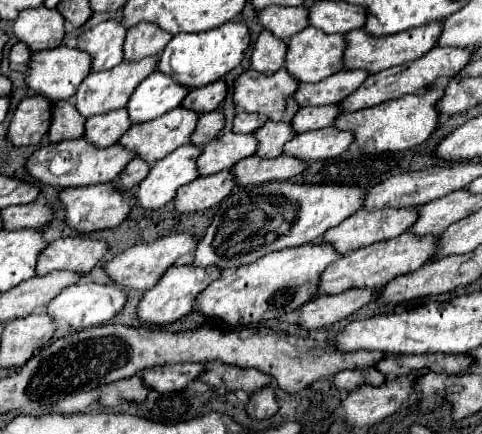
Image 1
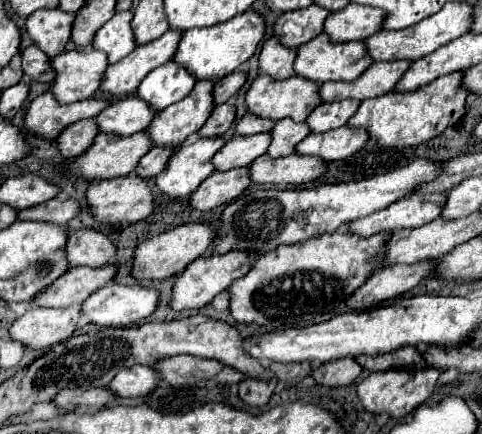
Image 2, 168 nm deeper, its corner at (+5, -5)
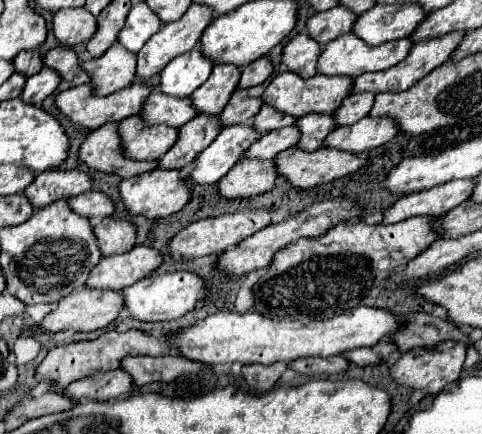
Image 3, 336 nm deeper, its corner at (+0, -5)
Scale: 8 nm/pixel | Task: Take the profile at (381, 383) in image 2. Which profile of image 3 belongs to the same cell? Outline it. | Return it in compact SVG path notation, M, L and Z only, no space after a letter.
M442 342L436 348L414 348L406 354L400 356L400 360L390 366L390 378L404 388L410 390L422 390L426 394L438 394L442 392L442 388L450 382L456 382L462 370L462 362L466 356L466 346L462 342Z

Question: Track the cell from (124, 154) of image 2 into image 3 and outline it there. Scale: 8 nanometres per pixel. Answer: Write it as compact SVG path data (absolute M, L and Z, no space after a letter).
M128 116L118 126L122 154L130 160L158 160L176 142L178 130L170 126L144 128L140 118Z

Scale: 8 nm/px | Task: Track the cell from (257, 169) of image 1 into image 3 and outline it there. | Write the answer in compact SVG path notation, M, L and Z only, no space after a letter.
M294 146L280 152L274 162L278 166L278 174L284 176L292 186L314 188L356 172L360 166L366 164L366 158L334 148L304 152Z

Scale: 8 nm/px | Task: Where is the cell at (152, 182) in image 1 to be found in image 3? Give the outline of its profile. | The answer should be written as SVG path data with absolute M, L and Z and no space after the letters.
M244 124L222 128L216 140L196 156L190 180L196 184L216 184L242 158L242 152L260 136L260 132Z

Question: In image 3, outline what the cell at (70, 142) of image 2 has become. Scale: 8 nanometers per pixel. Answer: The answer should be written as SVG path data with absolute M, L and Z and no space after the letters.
M108 122L84 138L84 142L80 144L80 150L78 150L78 158L80 158L80 162L84 162L92 170L112 172L122 178L132 178L136 174L154 170L158 164L156 160L154 162L126 160L118 152L120 152L118 124Z

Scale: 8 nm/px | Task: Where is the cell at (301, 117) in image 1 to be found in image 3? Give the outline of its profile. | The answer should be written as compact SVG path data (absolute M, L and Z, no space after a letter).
M362 92L362 94L350 94L344 98L344 102L338 106L338 110L332 114L336 118L336 126L350 126L364 116L368 116L370 108L374 104L374 94L372 92Z

